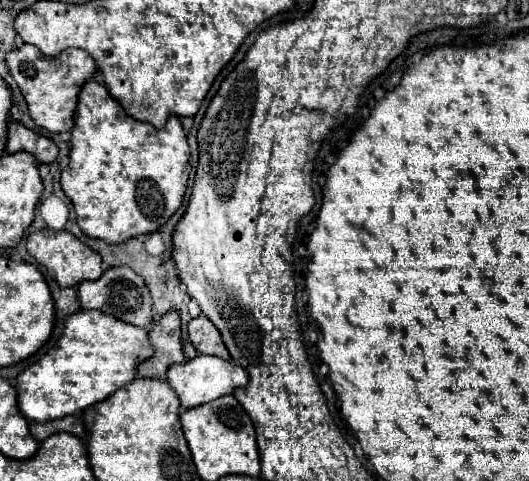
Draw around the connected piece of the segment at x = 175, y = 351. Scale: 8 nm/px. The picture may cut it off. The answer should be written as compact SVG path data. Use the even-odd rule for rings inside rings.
M168 312L158 322L154 322L154 330L150 332L150 340L156 348L150 360L144 360L138 366L138 376L142 378L160 378L166 380L166 372L174 364L184 364L184 348L180 342L180 316L178 312Z

